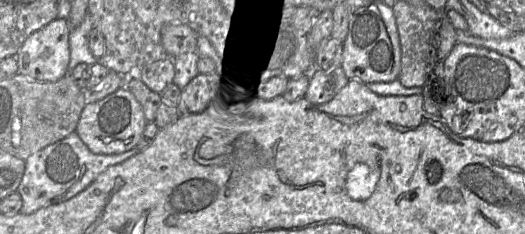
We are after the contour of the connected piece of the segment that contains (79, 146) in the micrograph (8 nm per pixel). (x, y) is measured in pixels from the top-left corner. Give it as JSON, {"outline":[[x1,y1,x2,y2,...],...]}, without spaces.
{"outline":[[76,132,52,143,25,160,25,171,17,189,22,199,20,213,32,214,53,204,69,200,96,179,108,167,124,162,138,153,136,147,120,154,94,154]]}

